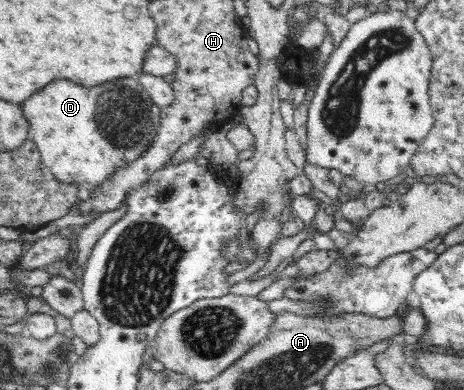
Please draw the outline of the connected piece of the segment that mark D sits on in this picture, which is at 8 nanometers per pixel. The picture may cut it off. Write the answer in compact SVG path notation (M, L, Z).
M123 79L104 85L83 89L73 83L57 81L45 91L33 95L22 105L24 116L29 122L29 138L35 143L44 166L53 177L65 185L101 187L119 169L137 161L151 149L155 135L161 129L161 111L136 79Z

